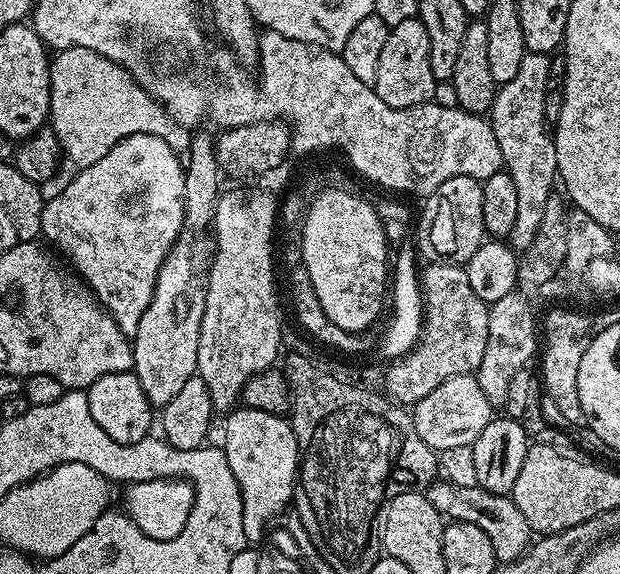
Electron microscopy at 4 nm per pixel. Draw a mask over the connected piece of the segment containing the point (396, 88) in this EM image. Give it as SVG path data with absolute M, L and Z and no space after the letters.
M419 16L402 19L402 23L391 26L386 43L382 43L382 55L378 55L378 75L374 86L378 99L395 109L427 105L432 101L436 83L434 71L430 71L430 35L426 35L426 27L421 23Z

